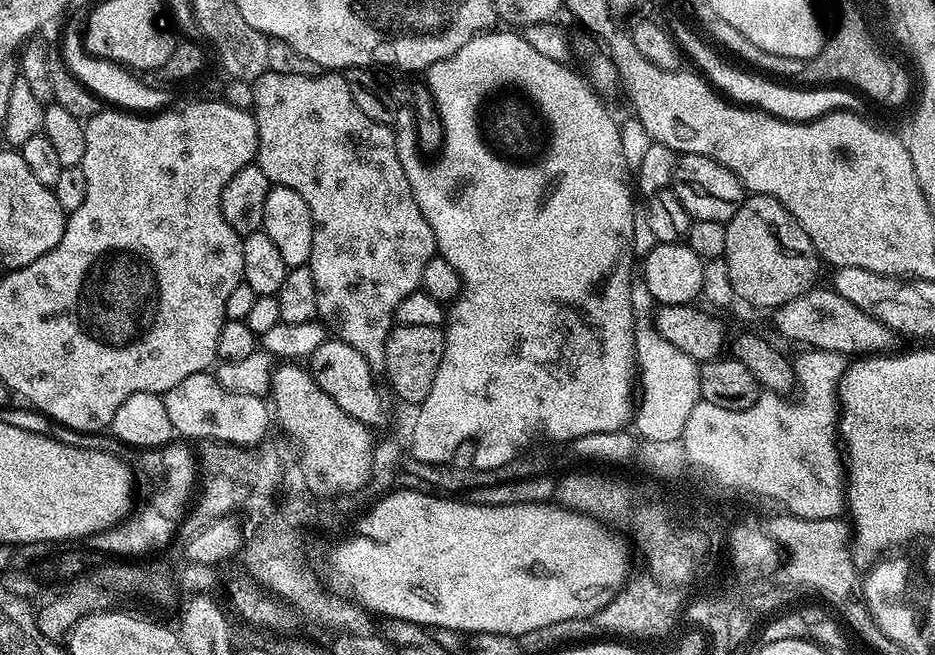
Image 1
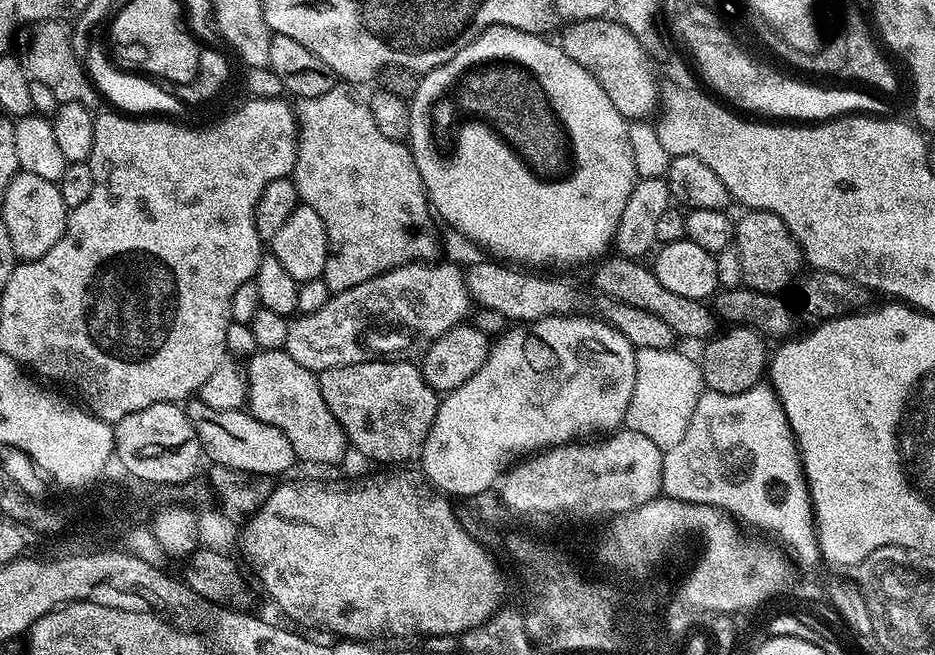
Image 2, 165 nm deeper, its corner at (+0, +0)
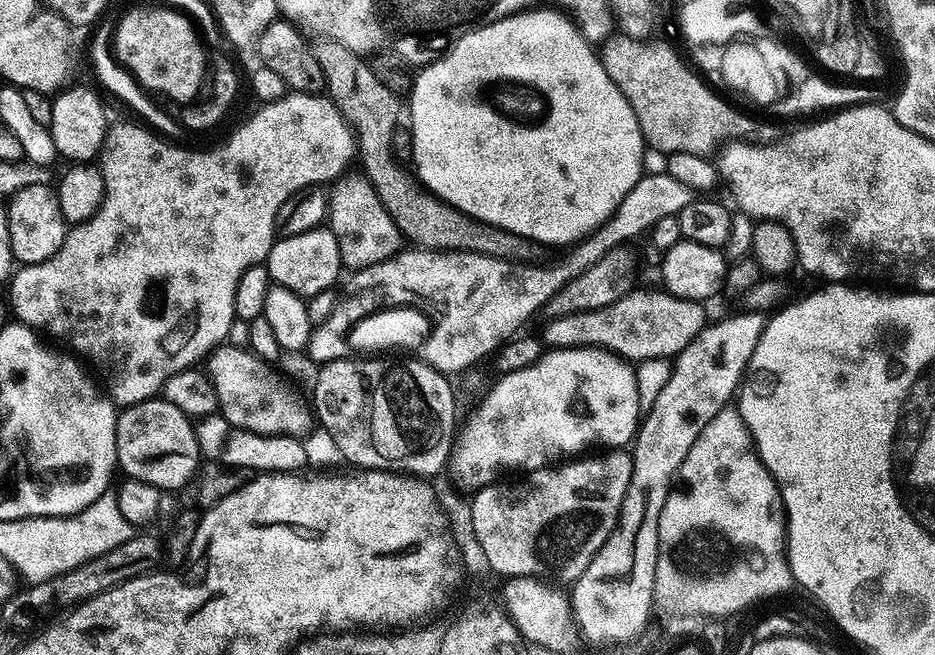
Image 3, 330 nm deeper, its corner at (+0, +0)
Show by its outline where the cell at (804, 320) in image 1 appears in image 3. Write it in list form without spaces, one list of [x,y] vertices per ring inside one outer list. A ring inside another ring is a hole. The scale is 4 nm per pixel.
[[[634,288],[606,307],[551,317],[544,323],[538,338],[545,347],[600,347],[629,362],[639,362],[658,357],[674,358],[707,327],[708,319],[701,301],[678,298],[658,288]]]

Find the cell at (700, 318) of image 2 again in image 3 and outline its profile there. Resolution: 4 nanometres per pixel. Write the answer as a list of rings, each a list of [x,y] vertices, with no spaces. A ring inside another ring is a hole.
[[[335,42],[317,44],[320,45],[315,45],[314,51],[318,66],[322,66],[326,95],[336,103],[337,110],[351,127],[352,134],[356,137],[358,164],[360,160],[364,167],[363,175],[378,194],[382,206],[386,206],[401,237],[407,243],[409,240],[409,245],[426,248],[430,252],[486,254],[490,258],[502,258],[515,264],[540,266],[545,263],[545,245],[522,234],[502,230],[502,226],[482,222],[450,206],[445,200],[439,200],[433,192],[429,192],[409,169],[407,172],[392,153],[392,135],[396,132],[396,115],[400,112],[395,94],[376,77],[375,70],[364,61],[367,59],[361,53],[352,52]]]

